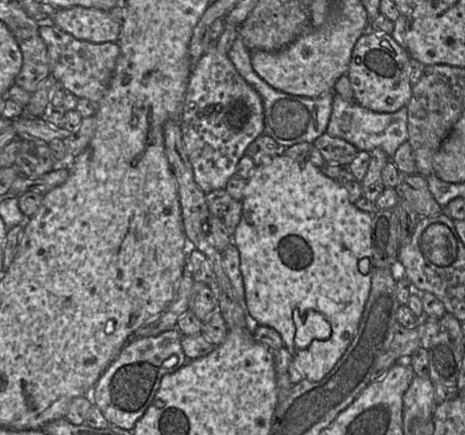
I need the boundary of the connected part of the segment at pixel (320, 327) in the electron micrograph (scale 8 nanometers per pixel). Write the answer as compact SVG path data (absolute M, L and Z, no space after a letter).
M294 309L293 321L296 328L294 342L298 349L307 348L314 339L330 338L331 326L326 318L317 311Z

